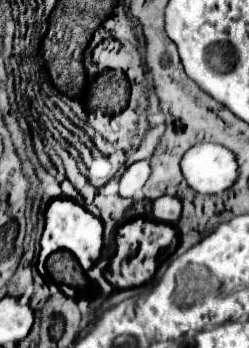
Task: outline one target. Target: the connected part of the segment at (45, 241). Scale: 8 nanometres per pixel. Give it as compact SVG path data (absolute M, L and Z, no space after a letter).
M54 199L46 211L46 227L40 239L42 251L40 251L40 263L44 263L54 251L66 249L70 251L78 263L82 265L84 271L92 269L92 263L98 261L100 253L102 253L102 233L104 233L104 225L100 219L96 219L90 211L86 211L80 203L72 201L72 199Z

